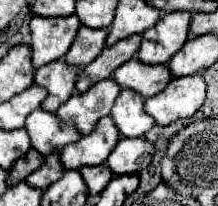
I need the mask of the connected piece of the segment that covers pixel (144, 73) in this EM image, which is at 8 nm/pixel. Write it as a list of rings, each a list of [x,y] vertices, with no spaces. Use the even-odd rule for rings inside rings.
[[[133,57],[131,61],[115,69],[113,79],[123,89],[133,89],[143,97],[153,97],[163,91],[163,87],[167,87],[167,83],[171,81],[171,71],[167,65],[143,65]]]

